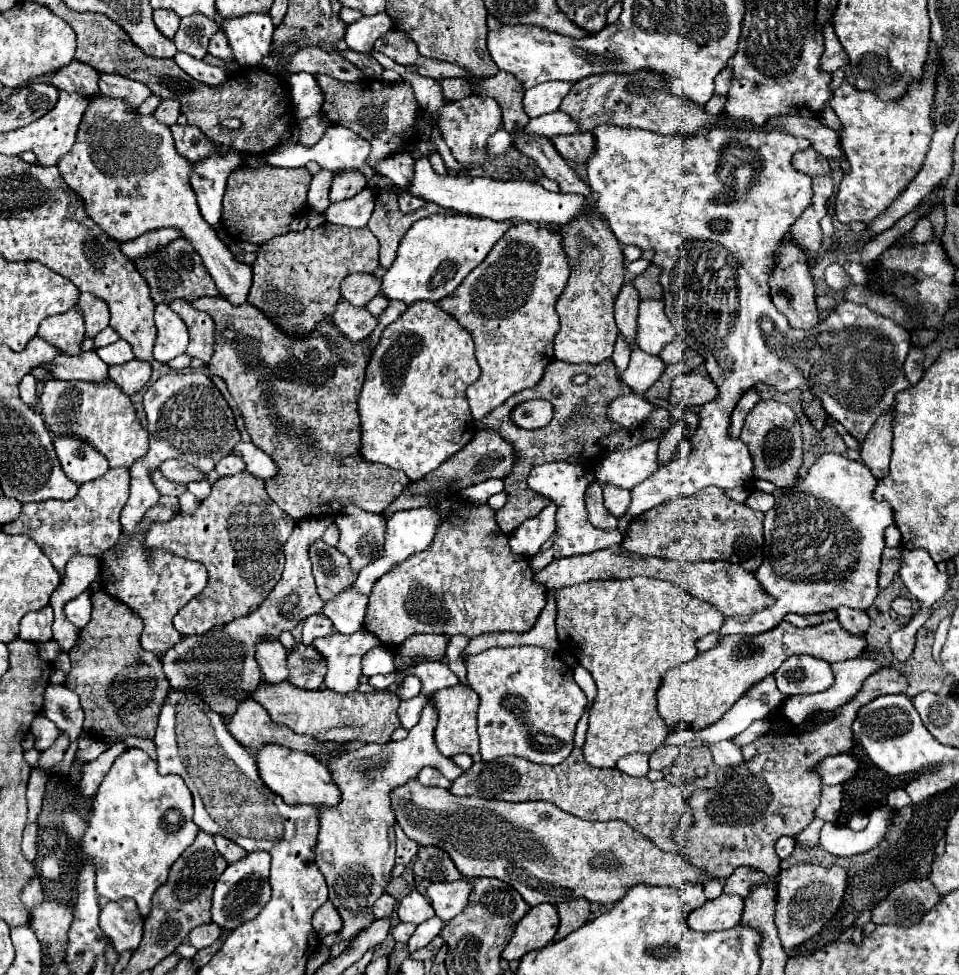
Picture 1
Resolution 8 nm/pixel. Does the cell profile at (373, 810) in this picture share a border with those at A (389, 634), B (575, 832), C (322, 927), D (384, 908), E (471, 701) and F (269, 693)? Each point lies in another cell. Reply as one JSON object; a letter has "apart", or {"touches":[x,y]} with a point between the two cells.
{"A":"apart","B":{"touches":[391,798]},"C":{"touches":[339,913]},"D":{"touches":[374,905]},"E":{"touches":[434,730]},"F":{"touches":[377,742]}}

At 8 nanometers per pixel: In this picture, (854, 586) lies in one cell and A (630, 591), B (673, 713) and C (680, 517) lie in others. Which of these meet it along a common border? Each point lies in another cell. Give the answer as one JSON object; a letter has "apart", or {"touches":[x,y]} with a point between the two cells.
{"A":{"touches":[721,625]},"B":{"touches":[752,634]},"C":{"touches":[763,544]}}

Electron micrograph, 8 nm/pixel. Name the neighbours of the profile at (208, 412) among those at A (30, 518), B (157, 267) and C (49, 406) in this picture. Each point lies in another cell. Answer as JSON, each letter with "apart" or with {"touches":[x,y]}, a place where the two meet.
{"A":{"touches":[126,502]},"B":"apart","C":{"touches":[147,449]}}

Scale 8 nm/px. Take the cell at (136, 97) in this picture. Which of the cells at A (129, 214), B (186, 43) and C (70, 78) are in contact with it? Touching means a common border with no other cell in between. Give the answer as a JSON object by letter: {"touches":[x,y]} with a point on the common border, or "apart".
{"A":{"touches":[120,99]},"B":"apart","C":{"touches":[98,84]}}

